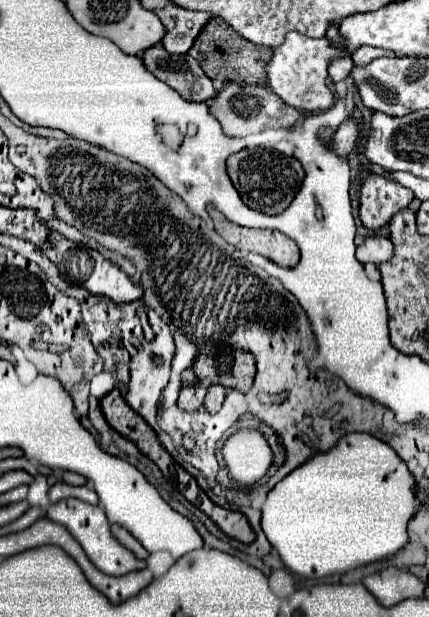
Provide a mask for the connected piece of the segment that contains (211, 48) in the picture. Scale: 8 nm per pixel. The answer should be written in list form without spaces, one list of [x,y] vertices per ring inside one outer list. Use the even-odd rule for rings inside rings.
[[[209,18],[209,22],[203,26],[199,36],[195,38],[189,56],[193,56],[203,72],[209,78],[217,78],[219,82],[227,80],[237,80],[237,82],[249,82],[249,84],[259,84],[265,80],[265,62],[271,58],[271,48],[267,46],[255,46],[241,38],[233,28],[229,28],[221,18]]]

